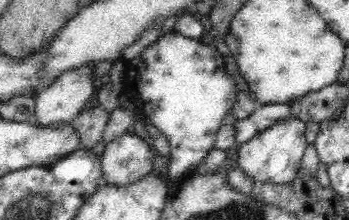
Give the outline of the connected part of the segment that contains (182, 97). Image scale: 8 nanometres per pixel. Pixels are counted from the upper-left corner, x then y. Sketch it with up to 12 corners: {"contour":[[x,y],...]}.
{"contour":[[173,31],[124,61],[123,94],[167,138],[168,178],[214,146],[240,92]]}

